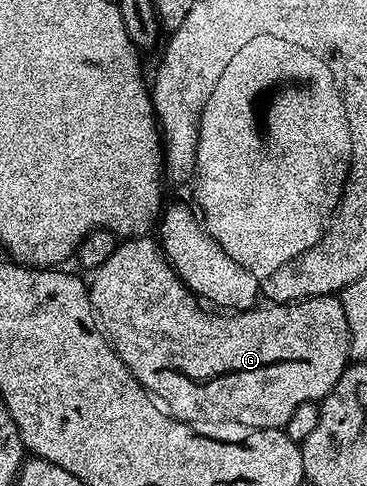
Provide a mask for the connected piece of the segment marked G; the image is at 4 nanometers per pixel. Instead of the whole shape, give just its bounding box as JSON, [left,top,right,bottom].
[88,236,351,429]

